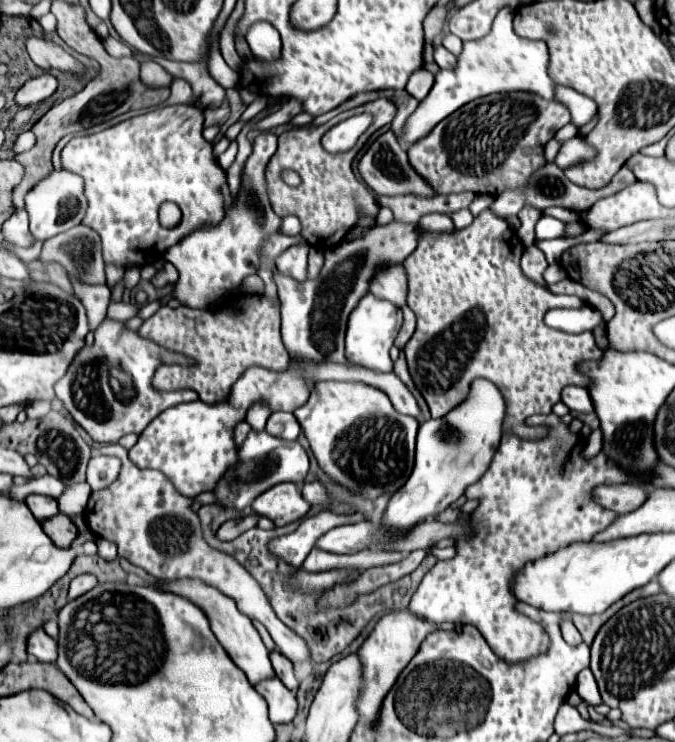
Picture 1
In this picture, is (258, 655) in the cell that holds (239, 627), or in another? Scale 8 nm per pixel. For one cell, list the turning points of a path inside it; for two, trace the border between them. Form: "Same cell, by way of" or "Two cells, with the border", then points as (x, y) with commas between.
Same cell, by way of (244, 641)

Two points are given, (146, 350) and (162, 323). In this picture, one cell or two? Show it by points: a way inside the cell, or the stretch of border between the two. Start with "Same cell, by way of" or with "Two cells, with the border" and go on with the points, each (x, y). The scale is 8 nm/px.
Two cells, with the border (137, 332), (143, 338), (152, 340), (171, 352), (181, 353), (183, 356), (186, 356), (188, 361)

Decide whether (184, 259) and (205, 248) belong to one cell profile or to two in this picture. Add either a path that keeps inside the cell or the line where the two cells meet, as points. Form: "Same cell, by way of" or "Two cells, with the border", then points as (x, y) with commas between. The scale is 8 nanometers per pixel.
Same cell, by way of (187, 264), (199, 250)

